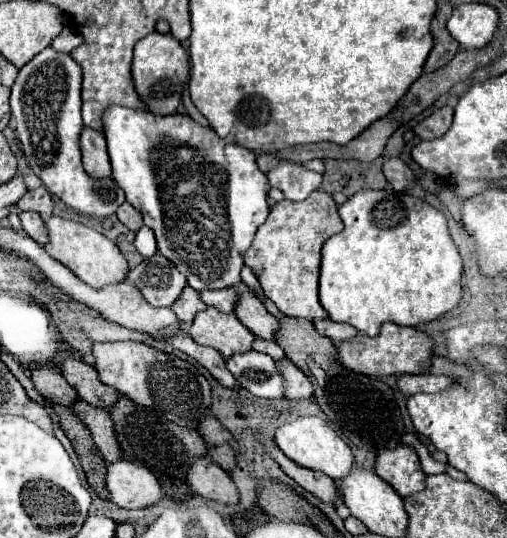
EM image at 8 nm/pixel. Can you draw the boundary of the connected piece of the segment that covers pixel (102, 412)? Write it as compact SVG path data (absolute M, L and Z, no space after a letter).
M81 398L75 400L73 410L89 428L93 442L95 442L97 450L103 454L103 458L107 462L113 462L115 458L119 458L119 444L117 444L117 438L113 432L113 422L109 418L109 412L105 408L91 406Z

